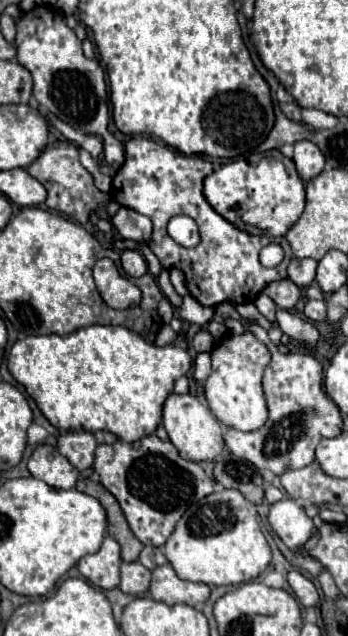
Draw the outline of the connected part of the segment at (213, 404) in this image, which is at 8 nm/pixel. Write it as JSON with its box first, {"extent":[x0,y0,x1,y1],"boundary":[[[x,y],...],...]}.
{"extent":[205,332,271,430],"boundary":[[[251,332],[241,336],[227,334],[211,352],[213,372],[205,382],[205,398],[217,420],[235,430],[257,430],[267,422],[267,402],[261,386],[263,370],[271,362],[271,354]]]}

